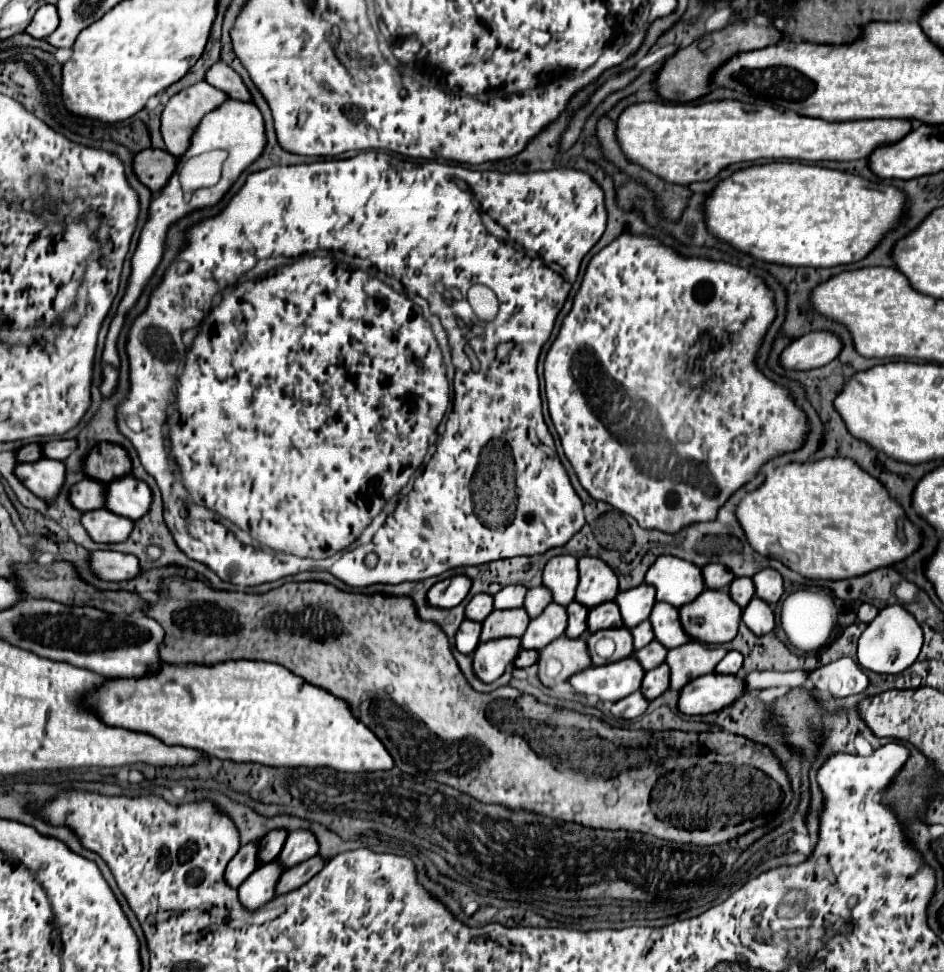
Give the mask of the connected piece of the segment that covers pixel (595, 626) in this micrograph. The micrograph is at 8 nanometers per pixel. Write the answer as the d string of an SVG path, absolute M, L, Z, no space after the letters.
M614 601L602 603L598 607L592 607L588 611L588 633L596 633L600 629L612 629L612 627L622 627L622 617L620 609Z

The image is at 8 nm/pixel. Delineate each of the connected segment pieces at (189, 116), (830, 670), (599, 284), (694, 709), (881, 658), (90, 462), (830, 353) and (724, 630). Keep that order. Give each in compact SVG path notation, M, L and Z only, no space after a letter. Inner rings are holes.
M200 81L178 95L174 95L162 113L162 137L168 151L176 157L190 149L194 129L202 117L218 109L226 99L226 93L214 89L210 83Z
M842 657L834 663L818 667L812 673L810 681L818 691L844 693L844 697L858 695L870 685L870 679L864 673L864 669L858 663L854 663L850 657Z
M624 233L624 235L620 235L616 241L612 241L608 247L604 247L600 253L596 253L594 257L592 257L592 261L590 261L590 265L588 265L588 269L586 269L586 273L584 273L584 279L582 279L582 285L580 285L580 291L576 293L576 297L574 297L574 305L572 305L572 311L564 317L564 321L562 321L562 327L560 327L560 333L558 333L558 337L556 337L556 341L552 343L552 347L550 347L550 351L548 351L548 355L546 355L546 363L544 363L544 381L546 381L546 397L548 397L548 411L550 411L550 417L552 417L552 423L554 423L554 427L556 427L556 431L558 431L558 435L560 435L560 441L562 441L562 447L564 447L564 453L566 453L566 457L570 459L570 463L572 463L572 467L576 469L576 475L578 475L578 479L580 479L580 483L584 485L584 489L594 497L594 499L602 499L602 501L606 501L606 503L610 503L610 505L614 505L618 511L622 511L622 513L628 513L628 515L632 515L638 523L640 523L640 527L644 527L644 529L662 529L662 531L666 531L666 533L676 533L676 531L680 531L684 525L690 525L690 523L694 523L694 519L698 519L696 515L698 513L694 513L694 511L700 511L700 507L702 507L702 519L714 519L716 517L716 511L718 511L718 507L722 507L722 503L736 491L736 489L740 489L744 483L748 483L756 473L758 473L758 469L768 461L768 459L772 459L772 455L776 455L776 453L772 453L774 449L778 449L778 451L794 451L794 449L798 449L800 445L802 445L802 441L804 441L804 435L806 435L806 415L796 407L793 399L788 399L790 395L786 393L786 388L780 384L777 384L769 379L766 379L766 376L762 374L755 366L754 358L755 354L762 344L763 338L770 327L770 323L774 321L774 317L776 317L776 309L774 309L774 299L772 299L772 295L768 293L768 289L766 289L766 285L756 277L756 275L750 275L748 271L744 271L744 269L740 269L740 267L734 267L734 265L728 265L728 263L722 263L722 261L708 261L708 259L682 259L678 253L674 253L672 249L668 249L668 247L664 247L658 239L652 239L652 237L640 237L640 235L628 235L628 233ZM702 337L712 337L711 345L709 348L700 345L702 343ZM694 345L701 346L701 354L695 358L692 358L689 361L690 365L693 365L693 369L695 372L698 372L698 375L706 375L707 380L704 383L704 387L696 387L696 389L690 389L688 391L688 385L684 385L684 383L680 383L680 375L684 373L689 367L688 359L686 359L686 351L690 349L690 347L694 347Z
M702 675L690 681L678 699L678 709L686 715L708 715L734 705L746 693L744 679L738 675Z
M888 605L878 611L876 619L868 623L864 633L858 639L858 663L876 673L900 673L908 669L922 647L922 629L916 619L902 605Z
M100 443L90 451L90 457L86 457L84 471L88 477L110 483L118 477L126 477L132 473L132 461L128 457L128 451L122 445L116 443Z
M812 331L794 339L780 355L780 365L792 371L808 371L830 363L842 349L838 337L826 331Z
M704 589L690 605L682 605L680 623L686 635L700 643L726 643L736 637L742 609L726 591ZM692 617L702 617L704 625L692 625Z

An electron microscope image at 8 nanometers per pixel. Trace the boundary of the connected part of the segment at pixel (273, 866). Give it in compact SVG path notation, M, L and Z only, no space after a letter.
M272 861L268 865L260 865L240 887L238 897L244 909L256 911L258 907L266 905L274 897L274 885L278 877L282 875L282 867L278 861Z

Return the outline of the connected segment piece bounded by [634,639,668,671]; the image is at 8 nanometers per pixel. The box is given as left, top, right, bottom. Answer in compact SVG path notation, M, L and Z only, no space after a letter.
M654 639L650 645L634 651L634 657L640 661L640 665L642 665L646 671L650 671L650 669L654 669L654 667L658 667L658 665L664 663L666 653L668 653L668 649Z

